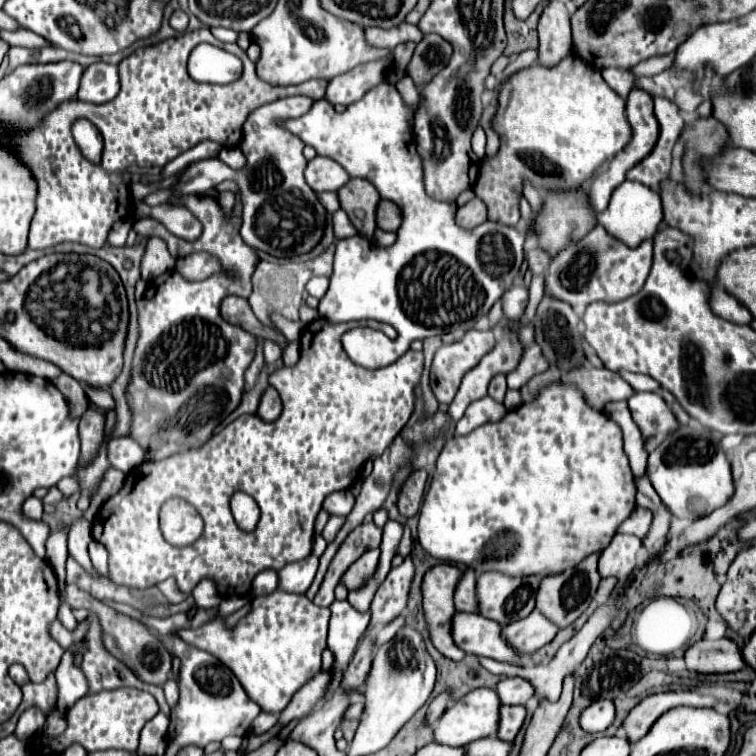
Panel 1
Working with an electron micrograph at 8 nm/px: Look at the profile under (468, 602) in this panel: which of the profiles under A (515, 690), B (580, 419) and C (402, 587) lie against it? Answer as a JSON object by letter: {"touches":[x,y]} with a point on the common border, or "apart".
{"A":"apart","B":{"touches":[472,569]},"C":"apart"}

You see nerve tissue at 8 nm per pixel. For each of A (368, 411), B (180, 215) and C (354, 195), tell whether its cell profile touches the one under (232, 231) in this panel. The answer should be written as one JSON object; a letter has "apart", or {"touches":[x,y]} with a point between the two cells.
{"A":{"touches":[179,451]},"B":{"touches":[174,233]},"C":"apart"}

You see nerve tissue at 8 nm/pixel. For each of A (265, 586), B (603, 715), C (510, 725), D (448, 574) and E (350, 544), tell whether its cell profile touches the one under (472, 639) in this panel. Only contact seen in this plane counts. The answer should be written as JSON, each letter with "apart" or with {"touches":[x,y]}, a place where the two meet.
{"A":"apart","B":"apart","C":"apart","D":{"touches":[453,635]},"E":"apart"}

